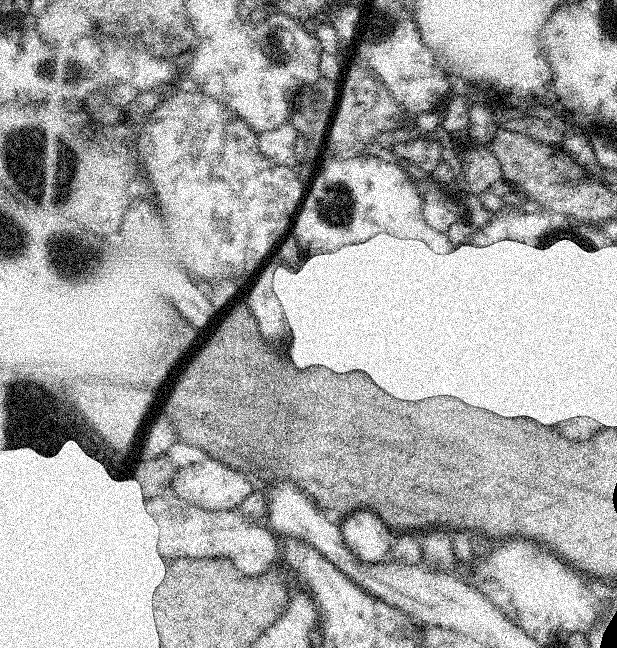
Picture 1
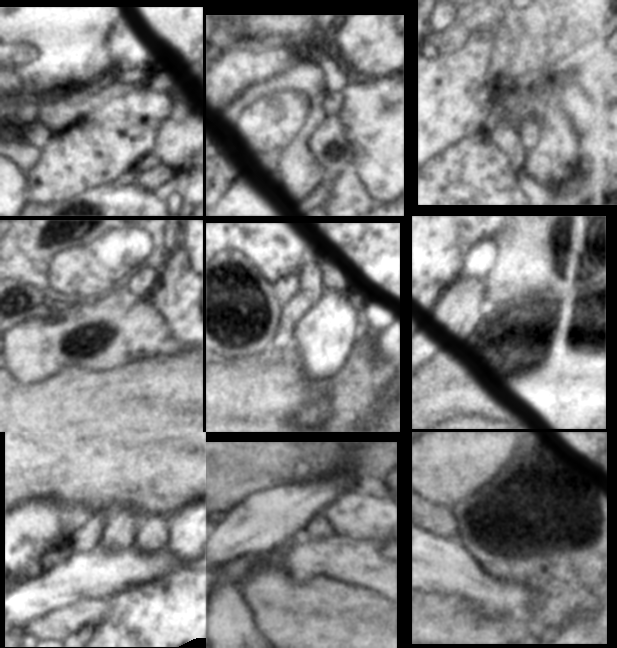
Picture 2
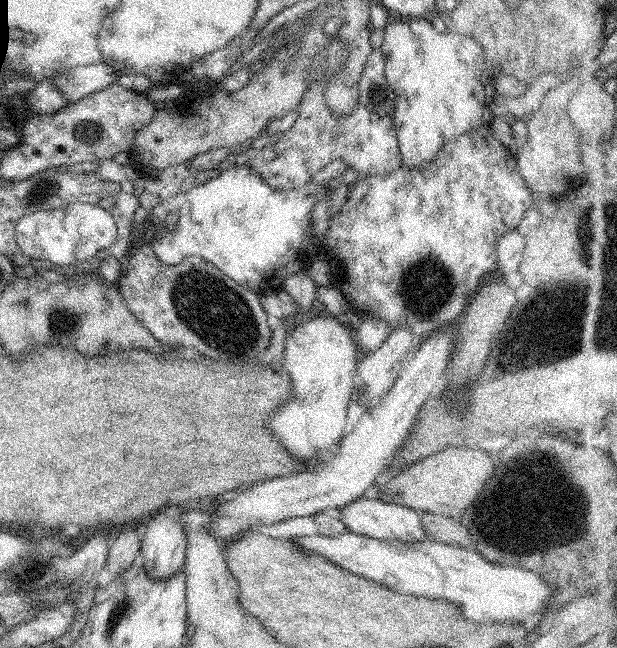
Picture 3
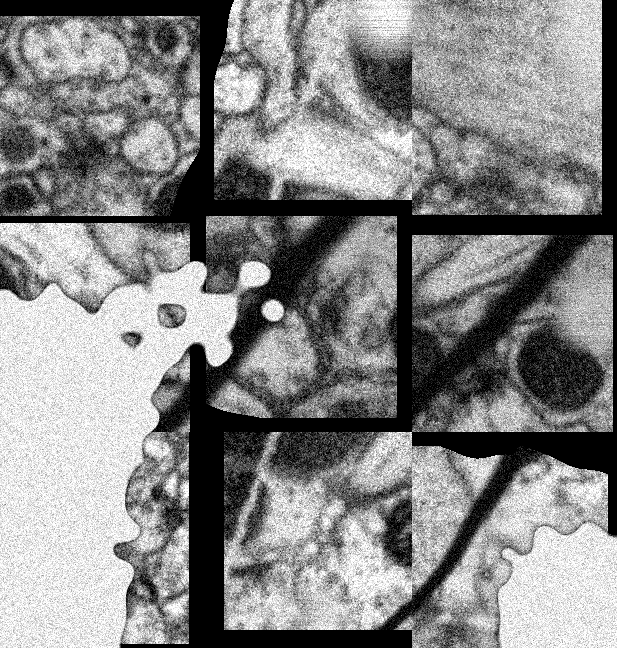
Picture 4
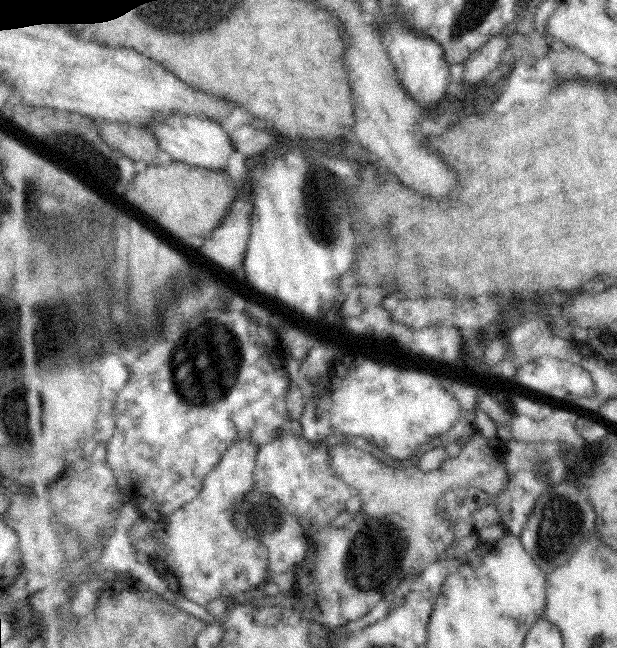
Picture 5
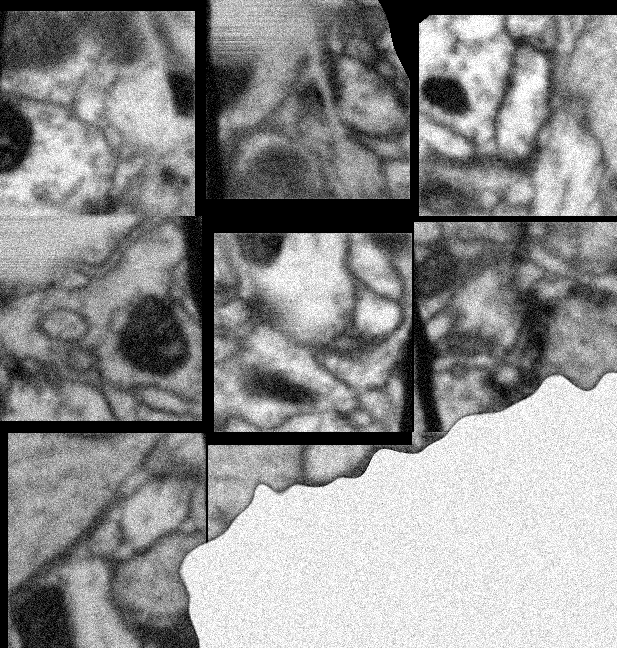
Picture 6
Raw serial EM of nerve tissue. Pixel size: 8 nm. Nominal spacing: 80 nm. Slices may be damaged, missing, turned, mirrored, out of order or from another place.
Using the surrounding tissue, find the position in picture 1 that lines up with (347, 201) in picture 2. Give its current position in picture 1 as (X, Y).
(291, 148)

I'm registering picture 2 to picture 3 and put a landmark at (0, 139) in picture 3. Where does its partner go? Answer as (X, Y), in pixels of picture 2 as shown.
(18, 166)

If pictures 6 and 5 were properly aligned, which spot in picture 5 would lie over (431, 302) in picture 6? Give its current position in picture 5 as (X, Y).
(254, 535)

